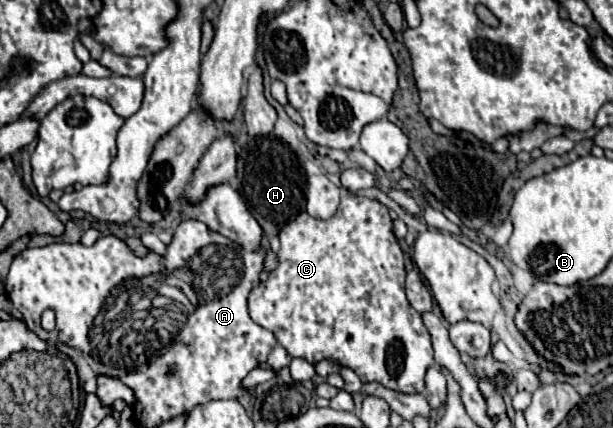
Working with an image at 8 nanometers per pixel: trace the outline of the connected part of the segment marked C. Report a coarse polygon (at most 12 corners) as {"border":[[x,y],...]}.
{"border":[[389,209],[281,229],[249,315],[291,357],[423,393]]}

